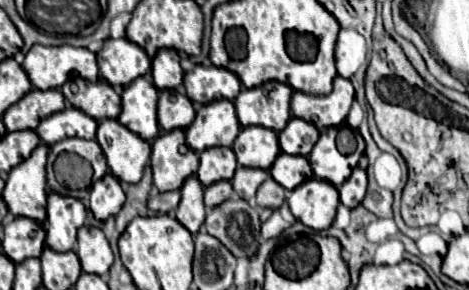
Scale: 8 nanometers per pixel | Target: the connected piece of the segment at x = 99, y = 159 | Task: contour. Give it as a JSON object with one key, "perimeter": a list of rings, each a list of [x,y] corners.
{"perimeter":[[[65,138],[65,140],[61,140],[61,142],[57,142],[57,144],[53,144],[53,146],[49,148],[49,158],[47,158],[47,162],[53,164],[55,158],[57,158],[61,152],[75,152],[75,154],[79,154],[81,158],[85,158],[85,160],[93,166],[97,180],[107,174],[105,156],[103,156],[103,152],[101,152],[101,148],[99,148],[99,144],[97,144],[95,140]]]}

